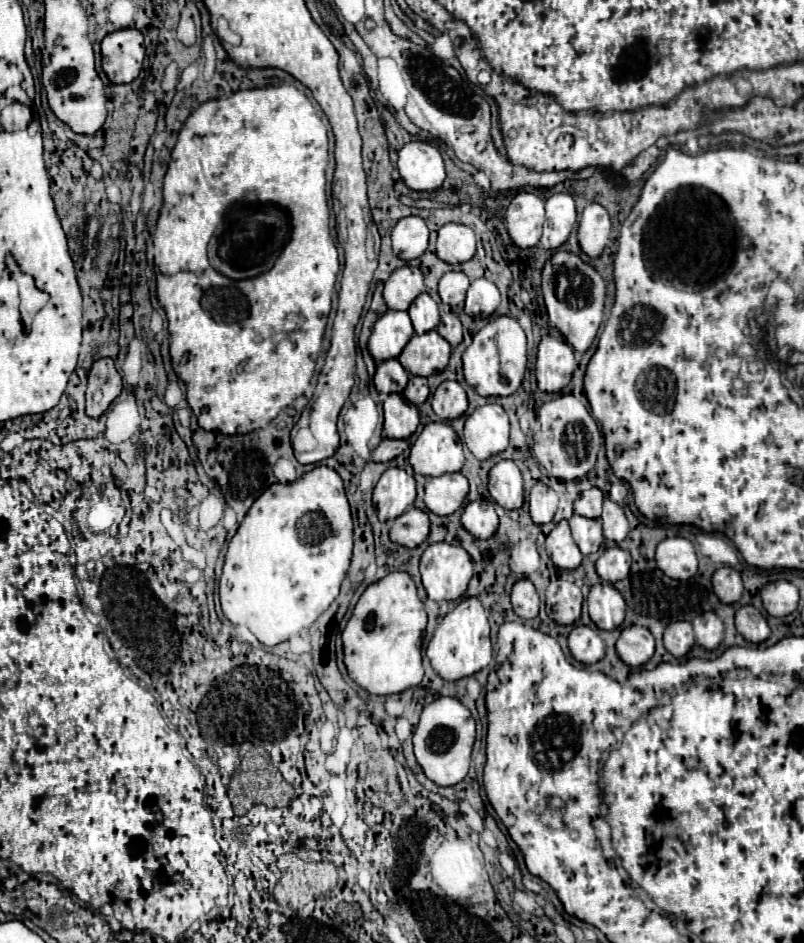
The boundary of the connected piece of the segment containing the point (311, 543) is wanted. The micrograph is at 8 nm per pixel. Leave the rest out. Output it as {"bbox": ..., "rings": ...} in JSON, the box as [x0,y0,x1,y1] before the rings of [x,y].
{"bbox":[218,466,352,646],"rings":[[[316,466],[294,482],[270,484],[246,512],[234,538],[228,544],[224,574],[218,582],[224,616],[232,624],[250,628],[266,646],[280,644],[312,622],[336,600],[340,584],[352,560],[352,514],[342,478],[328,466]]]}

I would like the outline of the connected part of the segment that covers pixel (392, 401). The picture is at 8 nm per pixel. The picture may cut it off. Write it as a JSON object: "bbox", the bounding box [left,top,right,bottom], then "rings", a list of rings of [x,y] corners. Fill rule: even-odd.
{"bbox":[384,394,420,440],"rings":[[[390,394],[384,400],[384,434],[394,440],[408,440],[420,424],[418,408],[402,394]]]}

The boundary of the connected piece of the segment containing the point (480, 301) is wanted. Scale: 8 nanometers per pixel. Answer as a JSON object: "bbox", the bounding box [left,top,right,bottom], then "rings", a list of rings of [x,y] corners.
{"bbox":[464,278,500,318],"rings":[[[478,278],[472,282],[466,294],[466,308],[464,312],[470,316],[484,316],[488,318],[500,304],[500,292],[494,282],[486,278]]]}

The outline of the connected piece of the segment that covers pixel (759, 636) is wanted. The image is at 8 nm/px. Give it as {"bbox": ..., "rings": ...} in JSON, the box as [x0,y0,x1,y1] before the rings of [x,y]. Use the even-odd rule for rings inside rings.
{"bbox":[736,606,770,644],"rings":[[[744,606],[736,612],[736,630],[752,644],[762,644],[770,638],[768,622],[754,606]]]}

